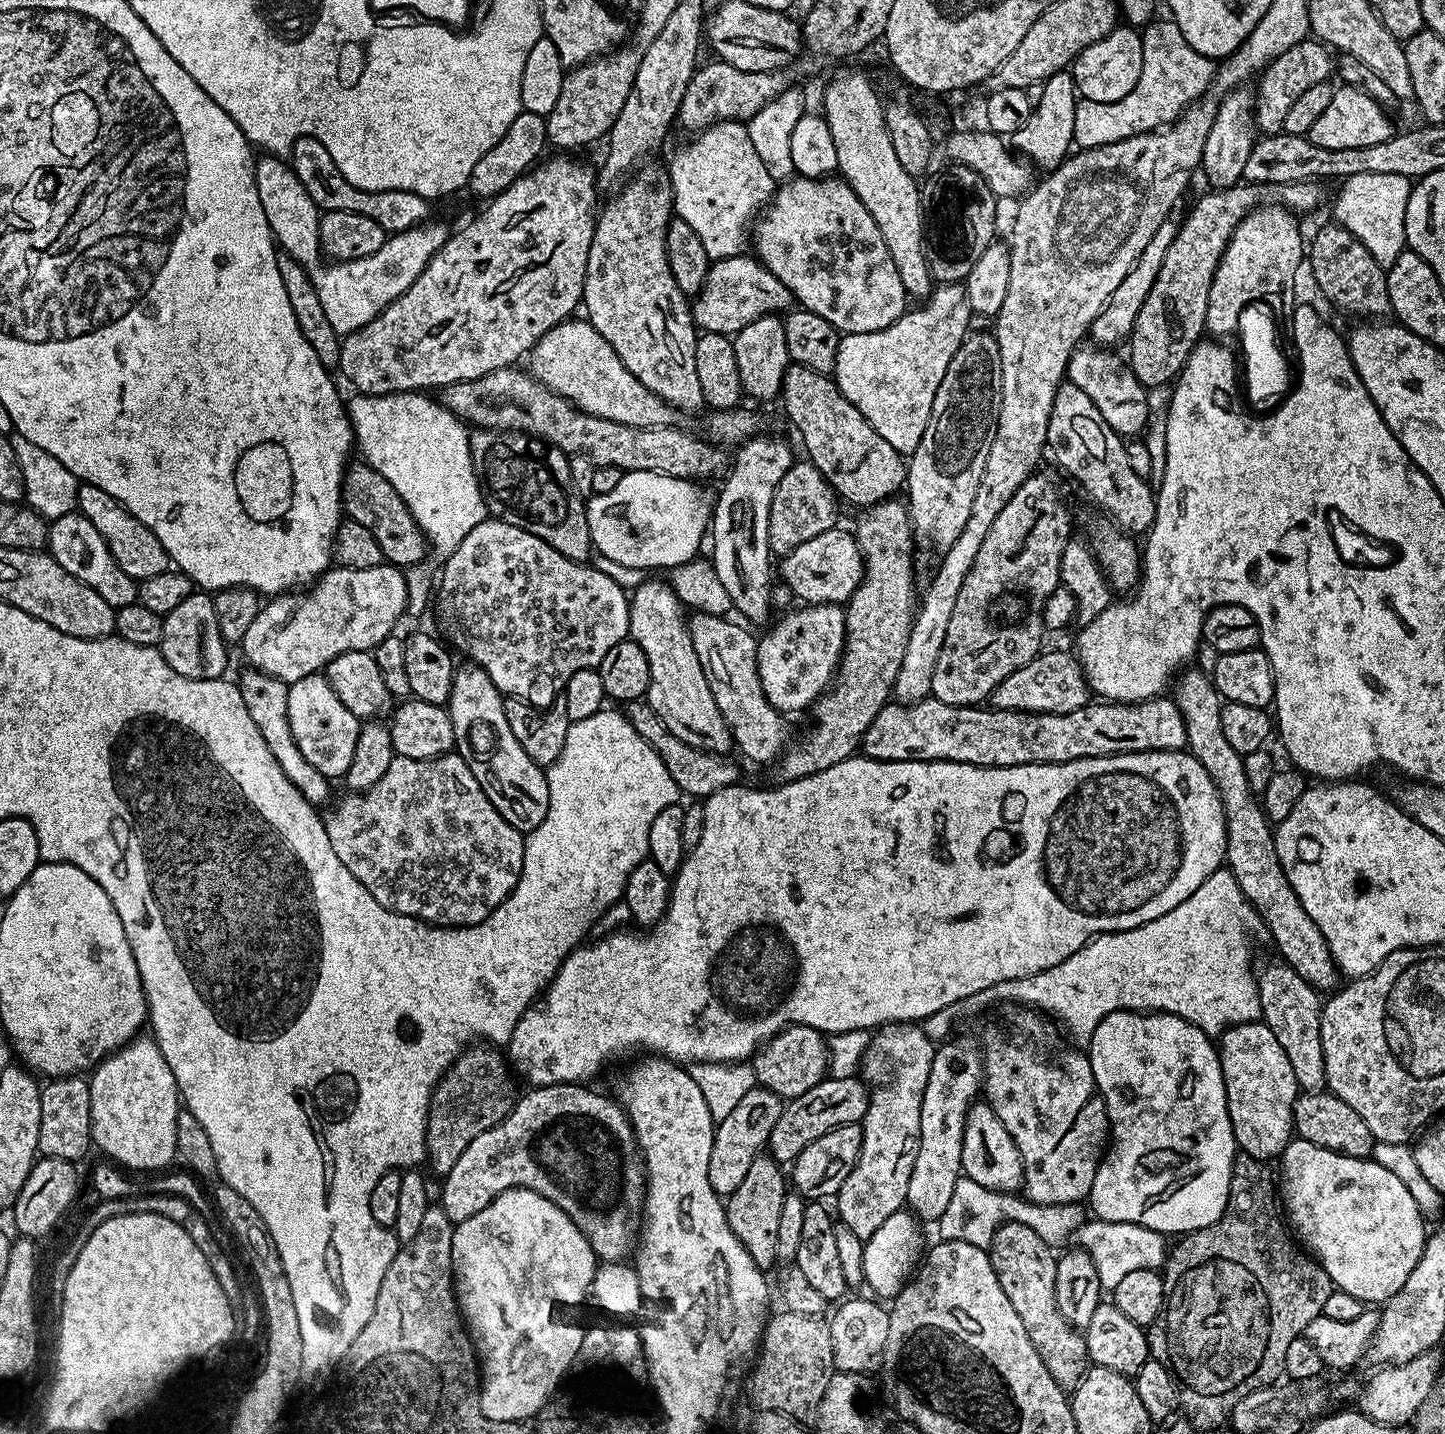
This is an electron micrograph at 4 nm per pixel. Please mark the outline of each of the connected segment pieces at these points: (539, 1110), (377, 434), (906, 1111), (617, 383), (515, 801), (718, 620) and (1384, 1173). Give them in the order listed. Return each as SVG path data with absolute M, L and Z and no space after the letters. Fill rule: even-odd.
M583 1083L542 1084L527 1090L529 1092L525 1096L523 1093L509 1110L506 1119L478 1134L478 1138L462 1150L458 1162L454 1162L442 1178L444 1185L440 1188L438 1204L447 1218L458 1225L466 1222L466 1218L474 1218L478 1210L486 1210L498 1194L511 1188L529 1188L542 1194L542 1198L550 1198L554 1206L569 1216L601 1261L627 1261L633 1255L642 1228L646 1195L644 1161L636 1147L636 1136L627 1114L613 1097L611 1100L600 1092L591 1092Z
M387 392L385 396L371 394L353 395L353 400L347 401L348 419L352 422L355 443L364 451L363 459L406 502L410 514L414 514L416 524L424 531L427 543L432 544L441 552L441 557L447 558L451 552L489 515L480 479L472 465L472 447L468 441L470 432L464 421L459 420L453 412L446 410L428 394L414 392Z
M897 1022L886 1024L875 1029L876 1036L867 1041L864 1058L860 1062L859 1071L862 1079L870 1089L868 1109L862 1121L860 1133L860 1153L856 1164L834 1197L835 1215L839 1223L846 1225L858 1239L865 1241L890 1218L890 1214L901 1211L908 1197L910 1174L914 1170L914 1158L918 1154L920 1141L920 1119L922 1118L922 1094L926 1094L926 1082L930 1078L930 1066L934 1062L937 1045L916 1022Z
M569 318L553 326L543 338L536 343L526 357L527 367L531 375L541 380L554 394L566 398L575 408L582 409L586 414L594 414L598 418L606 418L610 422L622 422L622 426L638 426L639 428L663 428L673 423L674 410L654 390L648 390L622 366L622 358L614 354L614 346L594 330L587 319Z
M465 663L465 668L457 667L452 674L452 689L447 702L450 722L454 726L455 751L470 766L470 774L478 778L478 786L490 798L490 802L519 832L533 832L546 818L548 809L548 778L545 769L522 750L510 722L506 722L505 697L490 682L490 674Z
M699 610L687 617L688 633L694 650L702 662L710 694L722 710L722 718L732 734L732 743L748 760L756 764L771 765L789 743L785 717L766 698L758 678L756 657L757 637L751 636L743 623L735 624L728 616L715 616ZM692 615L692 616L691 616Z
M1294 1138L1281 1152L1282 1170L1278 1186L1291 1231L1324 1268L1333 1285L1365 1304L1382 1304L1405 1284L1410 1271L1424 1252L1428 1229L1413 1195L1390 1170L1370 1158L1354 1159L1325 1147Z

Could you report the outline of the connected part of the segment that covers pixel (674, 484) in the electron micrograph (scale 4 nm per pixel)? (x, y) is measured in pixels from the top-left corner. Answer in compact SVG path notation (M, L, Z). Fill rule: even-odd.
M625 472L620 477L618 486L607 494L595 494L587 501L588 525L592 547L606 558L614 558L622 566L634 566L651 570L664 568L671 570L688 560L697 559L700 543L705 543L706 533L710 528L713 505L704 497L699 483L670 478L657 472Z

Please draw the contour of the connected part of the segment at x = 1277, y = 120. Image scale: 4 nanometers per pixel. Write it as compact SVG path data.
M1309 38L1298 42L1298 46L1290 46L1286 54L1274 58L1272 63L1259 75L1260 85L1254 88L1254 123L1263 135L1275 136L1284 131L1286 114L1290 106L1310 86L1325 83L1328 75L1334 72L1334 56L1320 40Z

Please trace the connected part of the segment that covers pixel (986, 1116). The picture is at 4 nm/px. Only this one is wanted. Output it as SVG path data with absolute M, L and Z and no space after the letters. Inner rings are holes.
M986 1102L973 1104L966 1114L960 1166L965 1177L990 1191L1015 1193L1023 1185L1024 1163L1020 1158L1020 1151L1014 1138L1010 1138L1010 1130L1006 1130L1006 1126L1000 1121L999 1112L995 1112Z

